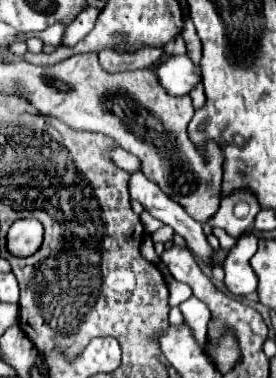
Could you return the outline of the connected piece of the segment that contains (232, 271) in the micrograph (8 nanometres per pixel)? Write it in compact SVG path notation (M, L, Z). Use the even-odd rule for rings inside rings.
M244 232L238 238L236 246L228 252L226 262L222 264L226 272L224 284L234 296L246 296L250 292L256 292L258 288L258 278L250 268L250 258L254 256L256 248L258 248L258 238Z

